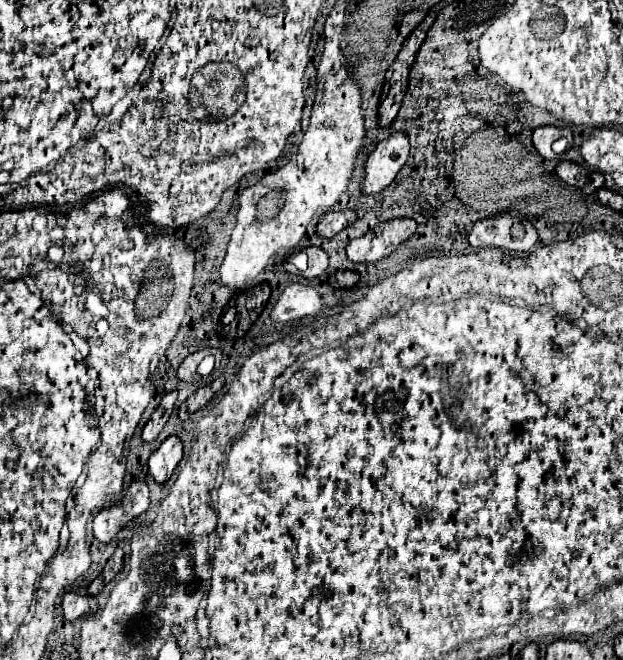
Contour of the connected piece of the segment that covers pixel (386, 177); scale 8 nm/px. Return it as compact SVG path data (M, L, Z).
M402 129L380 141L366 161L366 179L362 183L362 191L370 195L386 189L394 181L396 173L404 167L408 153L410 143L406 131Z

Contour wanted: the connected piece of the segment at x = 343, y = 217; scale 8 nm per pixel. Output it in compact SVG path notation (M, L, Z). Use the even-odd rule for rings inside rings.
M344 209L344 211L330 211L326 215L320 217L320 223L318 223L318 233L324 235L324 237L332 237L336 235L338 231L342 231L344 227L352 225L356 221L356 211L352 209Z

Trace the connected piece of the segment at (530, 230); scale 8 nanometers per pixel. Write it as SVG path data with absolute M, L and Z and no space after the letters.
M500 215L476 221L468 235L468 241L472 247L500 247L528 251L538 241L538 231L526 219Z

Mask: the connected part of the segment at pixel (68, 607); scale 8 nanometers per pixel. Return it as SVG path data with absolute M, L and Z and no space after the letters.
M68 591L62 599L62 611L64 611L64 617L68 621L80 619L94 609L96 609L96 597L94 595L78 595L78 593Z

